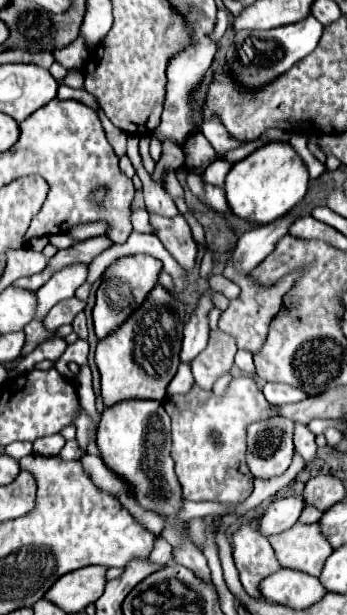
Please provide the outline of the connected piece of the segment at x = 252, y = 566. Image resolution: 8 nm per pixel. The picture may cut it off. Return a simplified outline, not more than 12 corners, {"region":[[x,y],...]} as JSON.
{"region":[[241,522],[231,546],[245,592],[281,568],[269,540]]}

